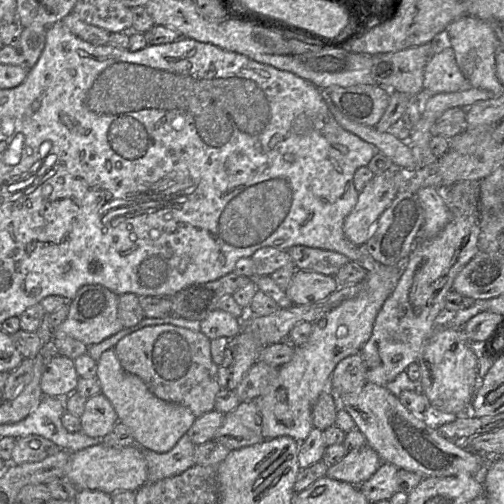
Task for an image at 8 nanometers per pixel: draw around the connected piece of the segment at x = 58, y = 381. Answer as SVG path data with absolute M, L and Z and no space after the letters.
M57 354L46 364L41 389L44 396L66 398L76 391L79 378L74 360Z

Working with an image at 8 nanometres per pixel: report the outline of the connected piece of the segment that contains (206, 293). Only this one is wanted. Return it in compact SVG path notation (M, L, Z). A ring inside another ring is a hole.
M231 272L217 280L182 289L170 296L171 315L201 321L217 309L218 302L223 296L232 295L250 280L249 277Z

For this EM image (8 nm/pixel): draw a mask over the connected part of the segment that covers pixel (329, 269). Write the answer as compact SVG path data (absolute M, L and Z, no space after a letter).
M302 245L287 250L298 270L335 276L350 260L343 254Z

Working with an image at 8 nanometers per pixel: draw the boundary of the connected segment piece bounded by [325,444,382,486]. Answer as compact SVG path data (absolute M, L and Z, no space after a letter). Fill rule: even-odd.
M368 444L348 451L343 459L329 466L326 477L359 486L381 466L382 460Z

